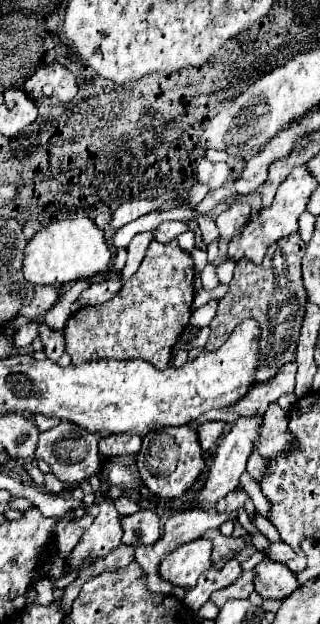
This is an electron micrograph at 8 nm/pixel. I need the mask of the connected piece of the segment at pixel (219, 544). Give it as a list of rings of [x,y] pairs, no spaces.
[[[219,529],[205,531],[203,537],[213,541],[213,557],[211,557],[213,563],[219,563],[221,559],[227,559],[229,553],[231,553],[233,549],[235,549],[235,553],[239,553],[239,551],[245,547],[245,541],[243,541],[243,539],[237,539],[237,537],[225,537],[225,535],[221,535]]]

